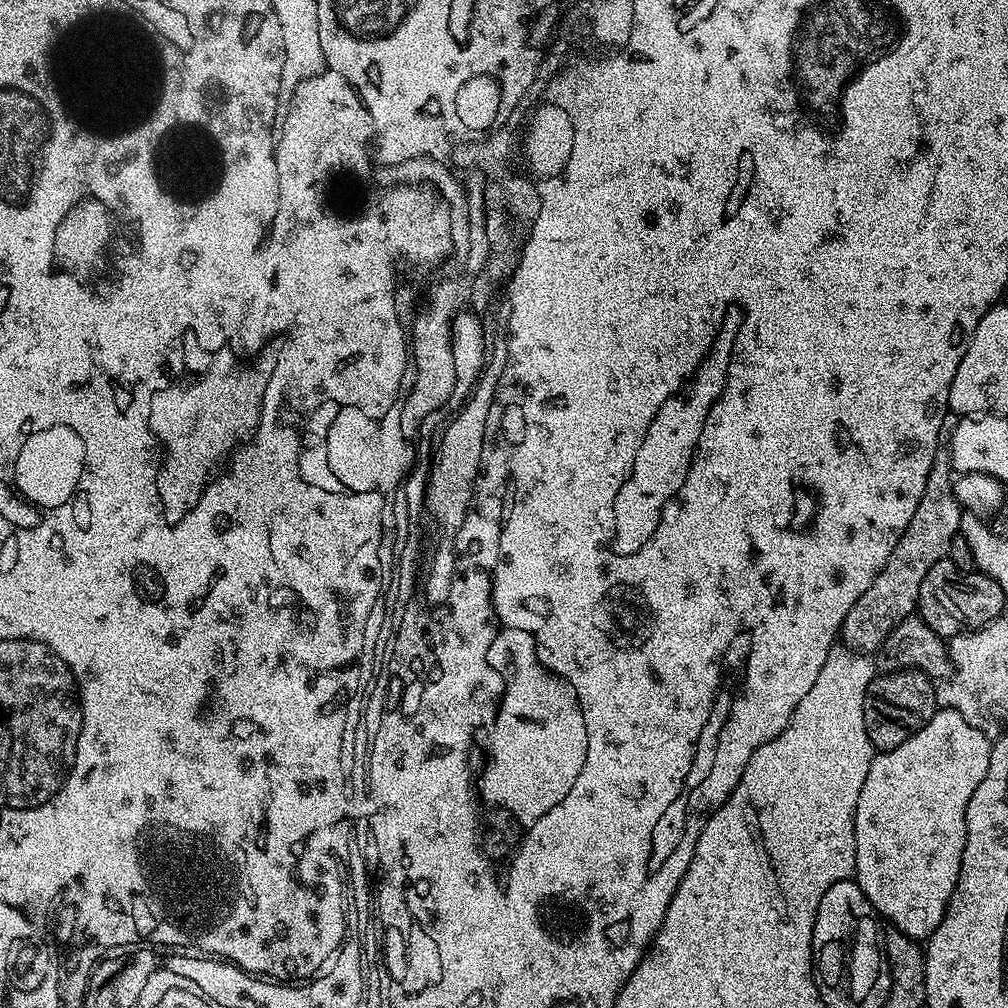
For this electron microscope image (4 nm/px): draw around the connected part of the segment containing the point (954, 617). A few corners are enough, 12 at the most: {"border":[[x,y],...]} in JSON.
{"border":[[939,560],[916,608],[945,638],[1005,614],[1006,593],[985,572]]}

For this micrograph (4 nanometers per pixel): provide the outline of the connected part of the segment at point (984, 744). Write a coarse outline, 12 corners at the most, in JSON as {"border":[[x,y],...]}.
{"border":[[944,706],[873,755],[854,879],[927,941],[992,744]]}

